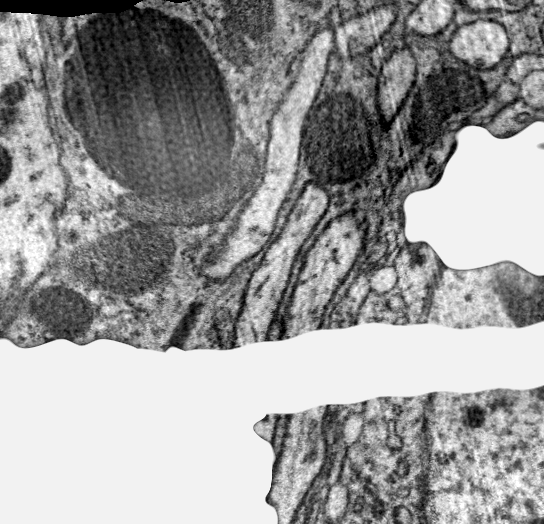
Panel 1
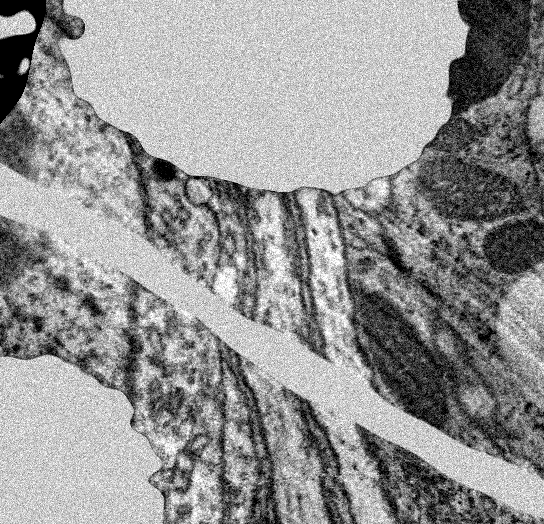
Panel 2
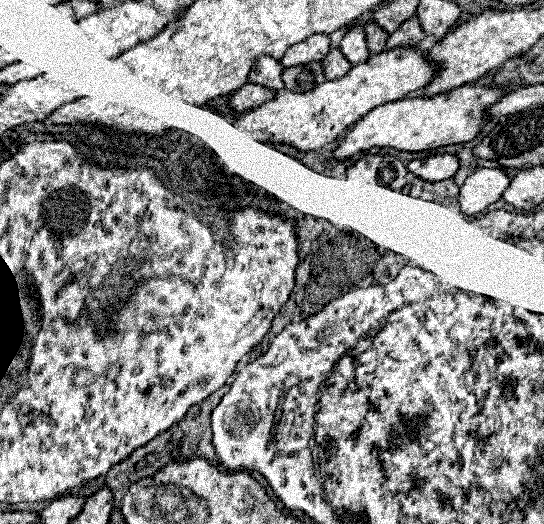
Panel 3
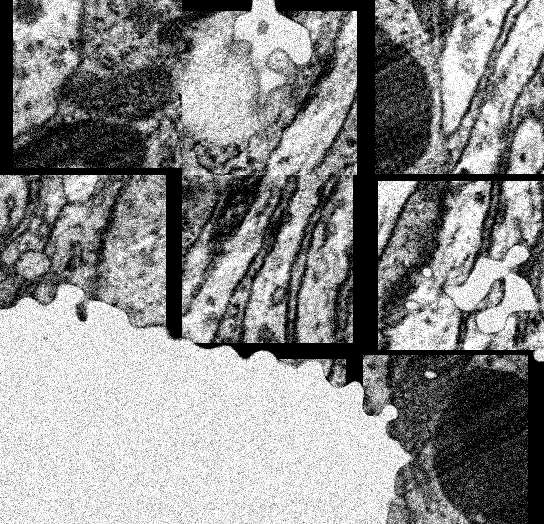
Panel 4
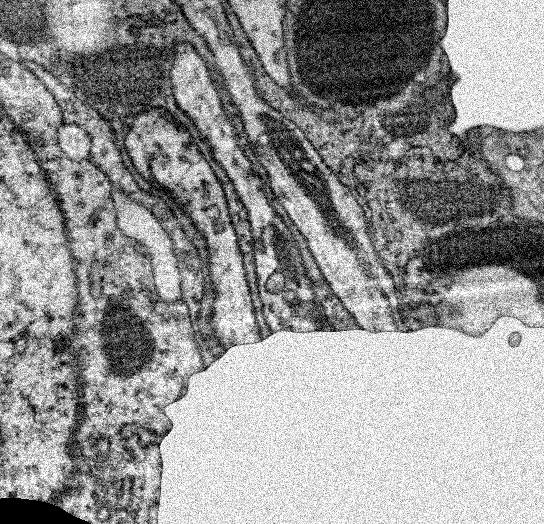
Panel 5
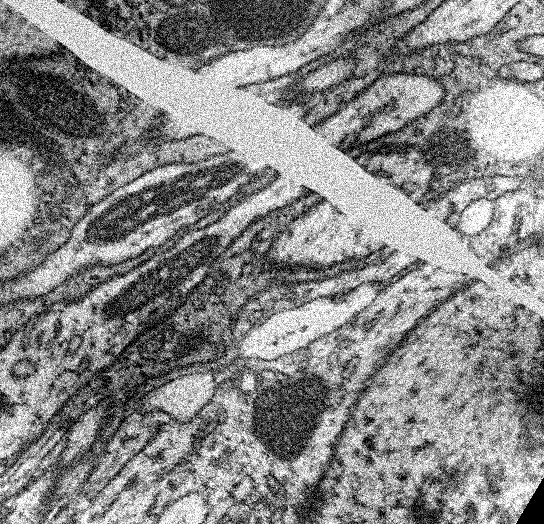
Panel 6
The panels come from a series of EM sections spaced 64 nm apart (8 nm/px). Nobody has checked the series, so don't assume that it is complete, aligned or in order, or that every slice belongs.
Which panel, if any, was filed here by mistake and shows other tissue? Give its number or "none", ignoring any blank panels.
3

